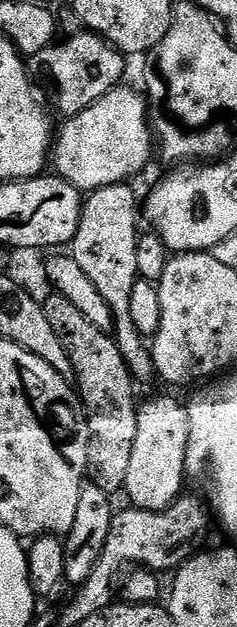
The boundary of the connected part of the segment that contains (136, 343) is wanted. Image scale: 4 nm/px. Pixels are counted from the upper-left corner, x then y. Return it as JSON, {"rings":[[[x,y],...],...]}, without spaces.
{"rings":[[[132,185],[104,186],[92,191],[81,207],[81,223],[71,243],[75,264],[87,272],[91,284],[99,288],[103,300],[113,309],[117,347],[138,383],[154,377],[153,355],[146,339],[131,320],[131,288],[139,281],[137,272],[137,218],[139,222],[139,198],[133,195]]]}

